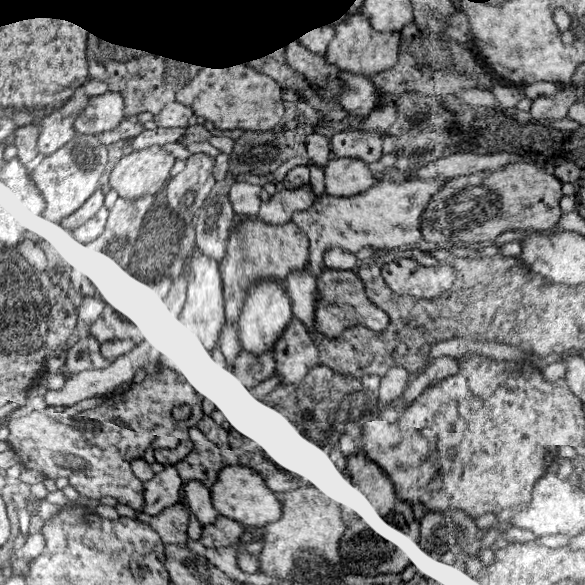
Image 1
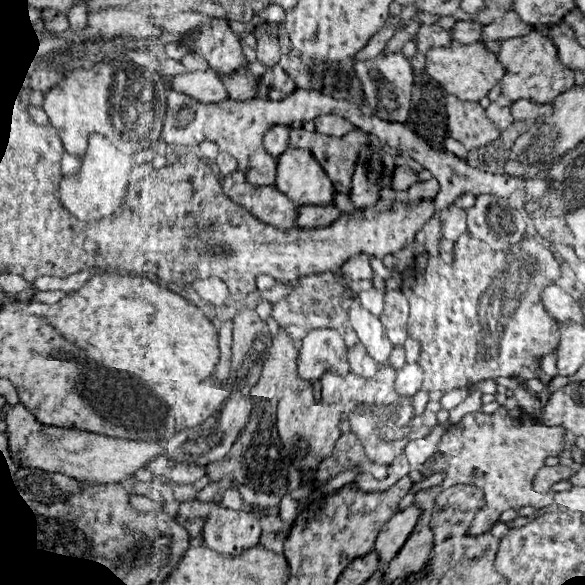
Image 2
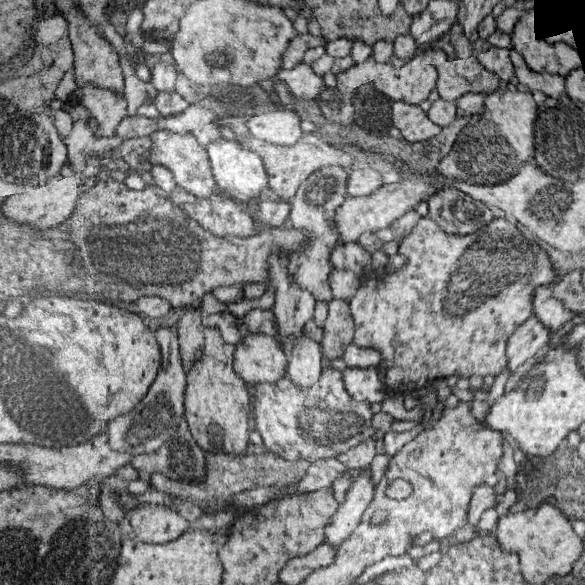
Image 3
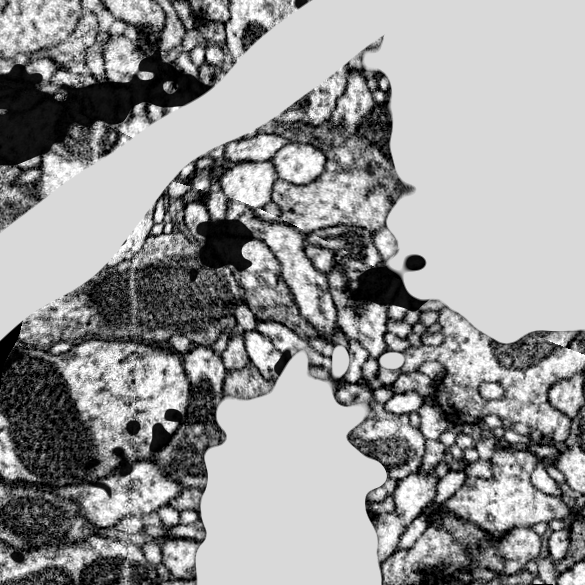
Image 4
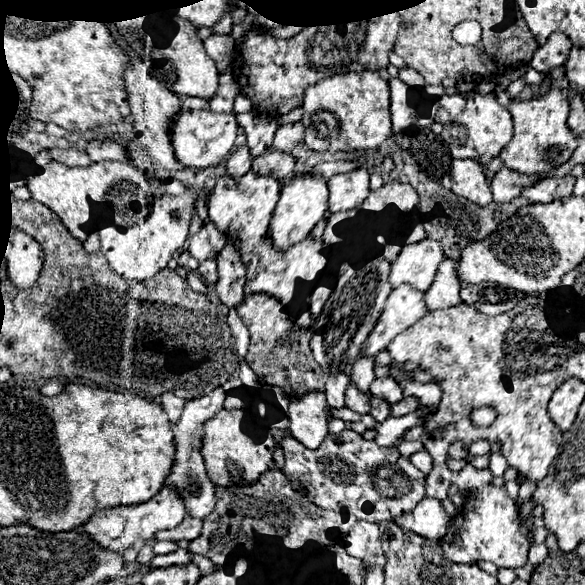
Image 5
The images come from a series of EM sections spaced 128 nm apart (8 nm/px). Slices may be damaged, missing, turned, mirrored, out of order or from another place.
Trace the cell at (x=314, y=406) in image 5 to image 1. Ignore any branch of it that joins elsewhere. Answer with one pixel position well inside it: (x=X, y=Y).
(x=241, y=498)

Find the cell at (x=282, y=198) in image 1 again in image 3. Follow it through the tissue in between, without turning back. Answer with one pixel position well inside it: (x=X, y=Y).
(x=111, y=109)

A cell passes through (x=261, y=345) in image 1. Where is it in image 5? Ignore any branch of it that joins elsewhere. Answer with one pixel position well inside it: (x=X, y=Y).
(x=300, y=211)

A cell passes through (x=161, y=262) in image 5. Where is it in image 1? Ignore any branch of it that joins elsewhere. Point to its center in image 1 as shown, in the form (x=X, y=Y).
(x=566, y=257)

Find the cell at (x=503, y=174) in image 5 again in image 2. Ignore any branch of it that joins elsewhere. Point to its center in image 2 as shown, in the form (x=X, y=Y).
(x=499, y=112)

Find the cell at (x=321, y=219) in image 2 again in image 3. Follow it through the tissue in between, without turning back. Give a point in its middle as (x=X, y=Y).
(x=271, y=213)

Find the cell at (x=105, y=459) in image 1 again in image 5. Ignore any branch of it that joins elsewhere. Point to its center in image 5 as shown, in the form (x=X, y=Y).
(x=489, y=363)

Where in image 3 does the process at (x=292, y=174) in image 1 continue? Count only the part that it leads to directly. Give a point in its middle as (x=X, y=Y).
(x=169, y=102)

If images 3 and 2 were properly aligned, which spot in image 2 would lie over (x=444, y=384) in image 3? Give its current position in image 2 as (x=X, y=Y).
(x=496, y=378)

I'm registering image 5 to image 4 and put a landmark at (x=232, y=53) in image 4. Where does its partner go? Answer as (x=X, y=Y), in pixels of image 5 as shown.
(x=299, y=140)

